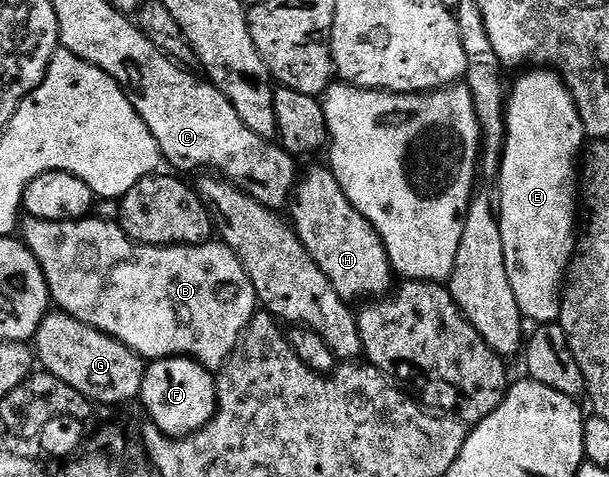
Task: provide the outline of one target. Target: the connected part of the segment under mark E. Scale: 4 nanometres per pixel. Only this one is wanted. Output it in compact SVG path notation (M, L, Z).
M531 68L520 74L523 75L505 98L507 142L497 175L497 213L501 244L505 244L505 272L509 272L513 296L517 296L517 304L528 323L558 323L561 291L577 241L577 163L585 146L583 121L560 75L546 68Z

